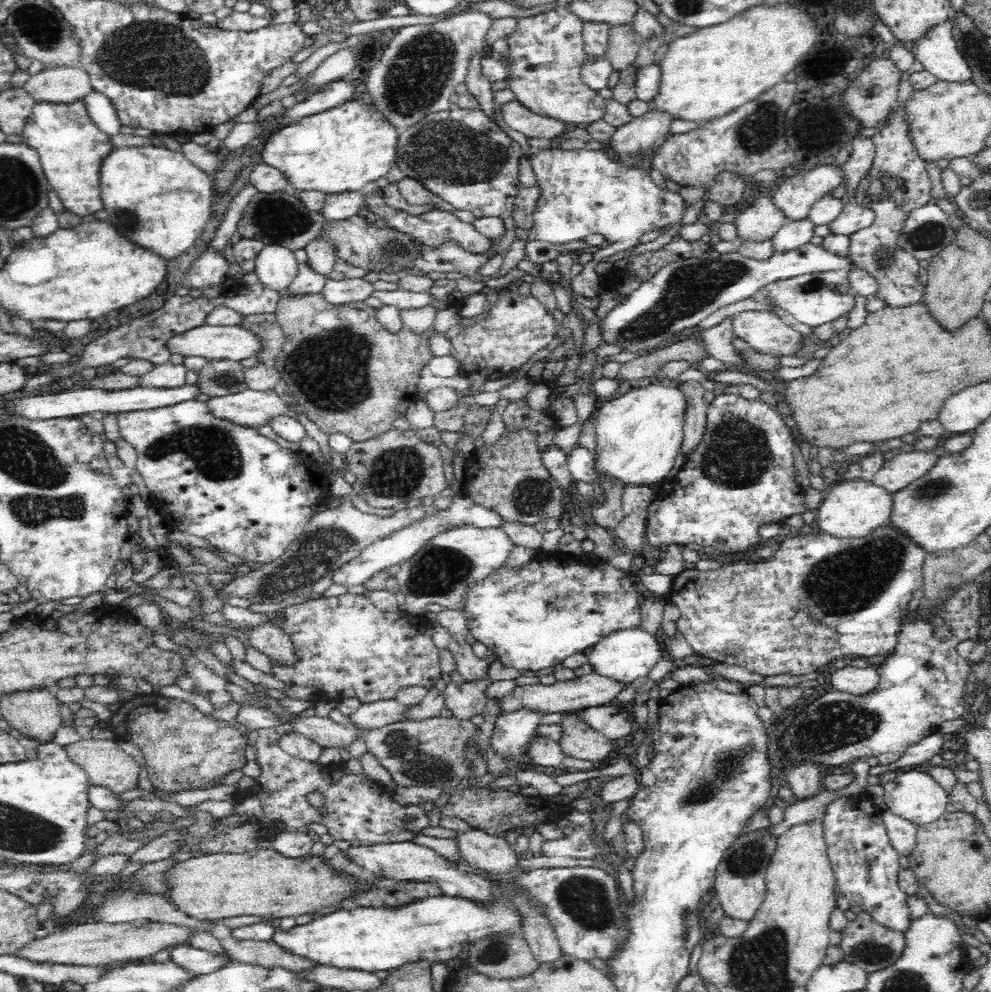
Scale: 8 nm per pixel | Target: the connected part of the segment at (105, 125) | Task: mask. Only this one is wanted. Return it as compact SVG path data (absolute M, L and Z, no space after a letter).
M90 92L84 99L84 107L91 123L108 137L119 134L121 124L112 109L112 103L96 92Z

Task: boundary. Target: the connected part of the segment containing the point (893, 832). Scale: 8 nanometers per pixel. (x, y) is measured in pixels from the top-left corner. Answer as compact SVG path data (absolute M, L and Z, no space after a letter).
M889 810L882 811L881 819L887 828L887 836L892 846L900 855L908 856L915 845L919 824Z

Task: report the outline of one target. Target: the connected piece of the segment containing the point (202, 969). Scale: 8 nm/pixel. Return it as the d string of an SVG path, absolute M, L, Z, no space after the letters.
M178 944L170 948L170 958L176 963L186 967L197 975L204 975L226 968L234 962L232 953L226 949L212 951L193 947L190 944Z

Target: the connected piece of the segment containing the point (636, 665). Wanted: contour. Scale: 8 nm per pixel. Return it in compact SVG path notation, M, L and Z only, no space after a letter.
M642 627L620 630L604 637L596 646L592 647L592 653L588 662L594 667L594 671L610 676L616 681L633 682L646 676L656 663L663 657L665 638L662 634L653 634Z

